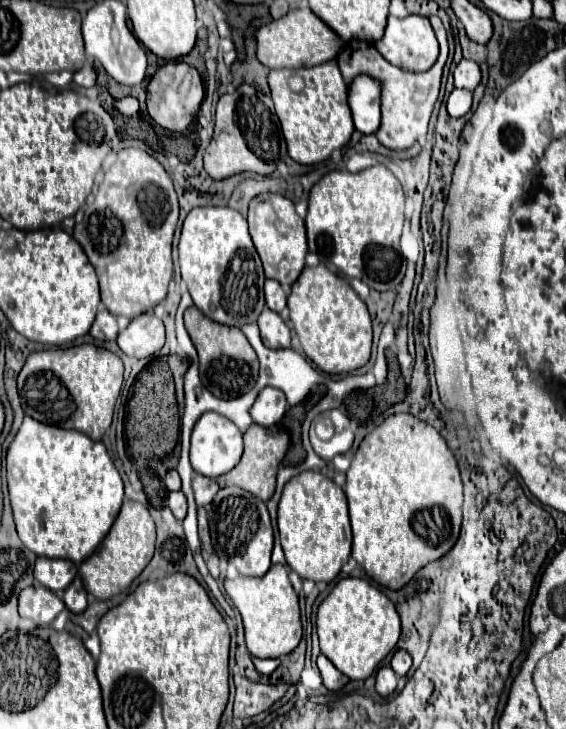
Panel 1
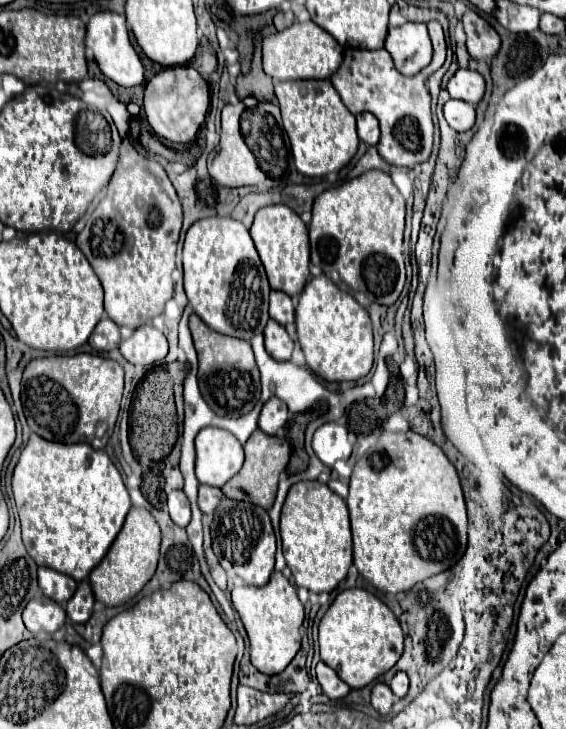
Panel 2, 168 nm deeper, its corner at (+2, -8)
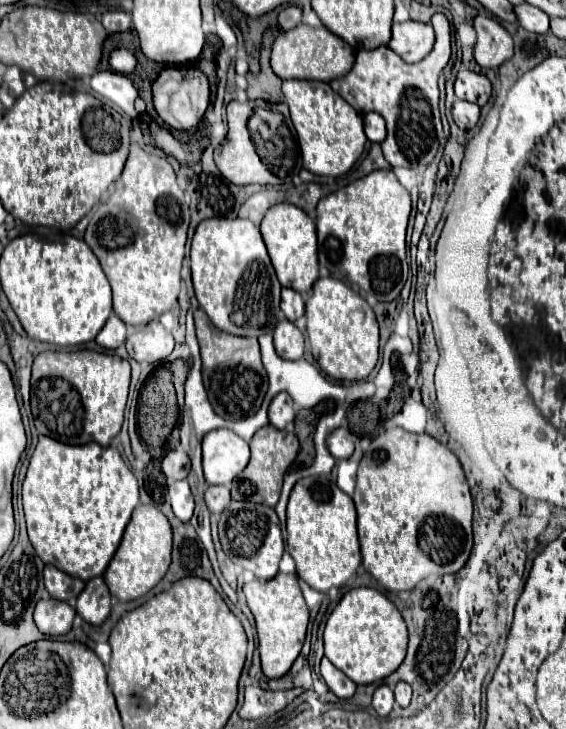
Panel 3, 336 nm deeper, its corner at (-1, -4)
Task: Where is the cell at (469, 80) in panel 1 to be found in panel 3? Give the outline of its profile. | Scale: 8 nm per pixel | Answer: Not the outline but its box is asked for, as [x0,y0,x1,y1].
[455,69,491,107]

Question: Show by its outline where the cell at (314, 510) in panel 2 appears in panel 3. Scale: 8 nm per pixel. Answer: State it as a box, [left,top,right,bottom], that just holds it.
[287,477,361,593]

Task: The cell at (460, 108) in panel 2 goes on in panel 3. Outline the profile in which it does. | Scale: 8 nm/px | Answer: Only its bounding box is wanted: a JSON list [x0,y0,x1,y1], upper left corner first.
[453,99,479,129]

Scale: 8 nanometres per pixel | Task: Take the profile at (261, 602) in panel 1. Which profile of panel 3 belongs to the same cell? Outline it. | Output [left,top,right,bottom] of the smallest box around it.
[243,573,309,679]

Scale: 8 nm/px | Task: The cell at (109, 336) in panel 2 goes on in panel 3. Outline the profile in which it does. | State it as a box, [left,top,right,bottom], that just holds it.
[95,313,127,349]

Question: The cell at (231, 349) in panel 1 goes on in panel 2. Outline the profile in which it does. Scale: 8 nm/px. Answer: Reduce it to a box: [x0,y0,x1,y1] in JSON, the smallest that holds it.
[190,313,260,417]

